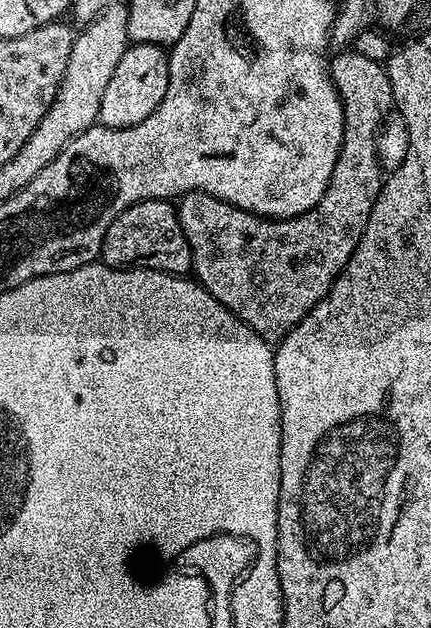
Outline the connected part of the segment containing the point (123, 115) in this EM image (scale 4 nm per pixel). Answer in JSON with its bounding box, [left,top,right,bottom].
[98,43,170,129]

